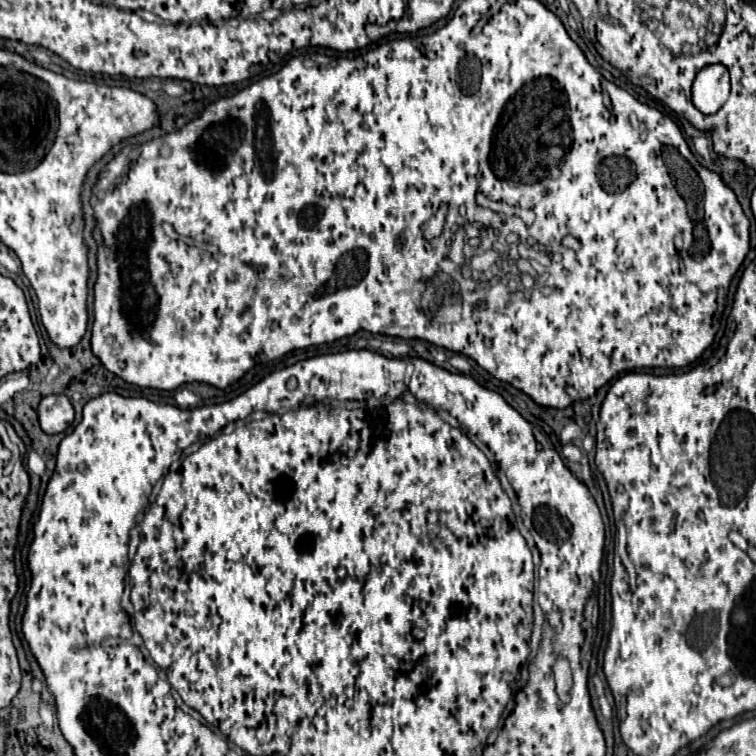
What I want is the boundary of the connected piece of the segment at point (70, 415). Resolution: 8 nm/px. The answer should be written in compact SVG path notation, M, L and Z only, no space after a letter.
M48 395L38 405L38 421L44 433L62 433L74 421L74 409L66 395Z

